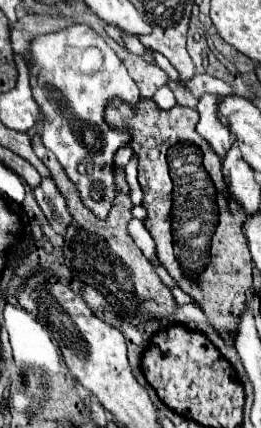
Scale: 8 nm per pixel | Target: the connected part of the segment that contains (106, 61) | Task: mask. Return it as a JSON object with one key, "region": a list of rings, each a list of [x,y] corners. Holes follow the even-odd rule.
{"region":[[[73,24],[59,32],[41,34],[35,40],[31,40],[29,46],[29,74],[37,76],[31,78],[31,92],[35,102],[41,108],[41,120],[43,120],[43,132],[41,140],[43,144],[57,156],[59,164],[65,168],[67,176],[75,182],[75,186],[81,192],[81,198],[85,206],[95,212],[97,218],[105,218],[111,202],[115,198],[115,184],[113,184],[113,156],[119,148],[123,148],[129,142],[129,134],[121,130],[113,130],[103,120],[103,108],[109,98],[121,98],[127,104],[137,104],[139,88],[135,86],[133,78],[129,76],[127,68],[121,64],[117,54],[107,46],[107,42],[87,24]],[[95,186],[101,186],[101,202],[93,200],[91,192]]]}

